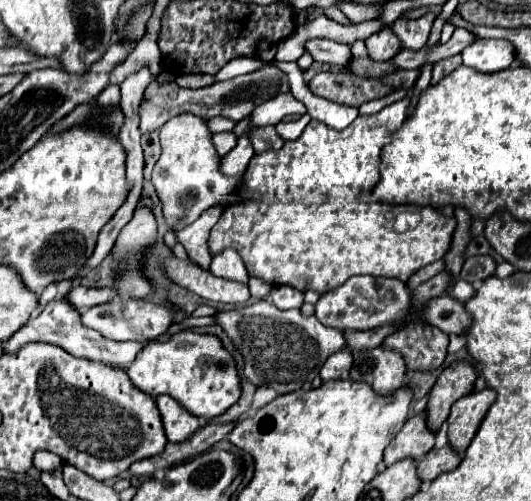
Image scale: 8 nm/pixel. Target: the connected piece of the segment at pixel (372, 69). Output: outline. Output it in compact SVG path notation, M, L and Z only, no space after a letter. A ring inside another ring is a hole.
M357 40L351 46L351 62L349 62L349 70L357 76L367 76L367 78L381 78L381 76L389 76L393 72L397 72L393 62L375 62L367 56L367 48L365 42Z

